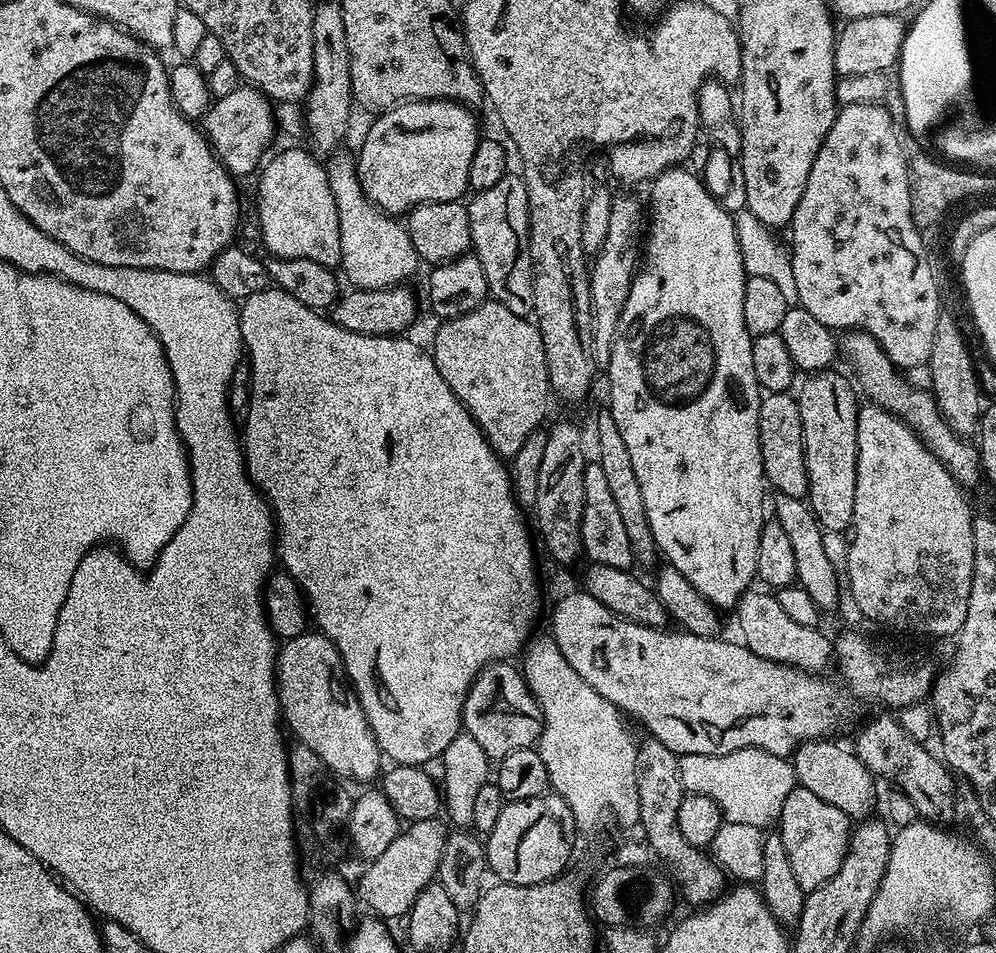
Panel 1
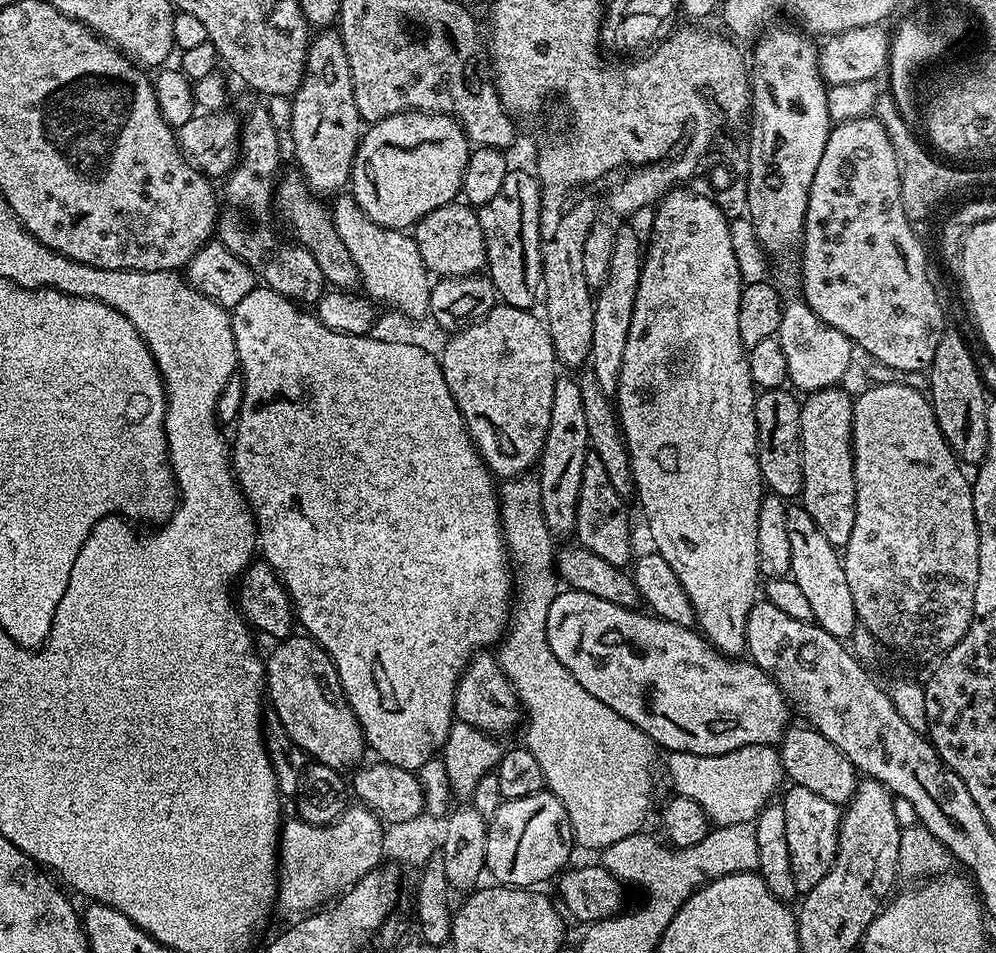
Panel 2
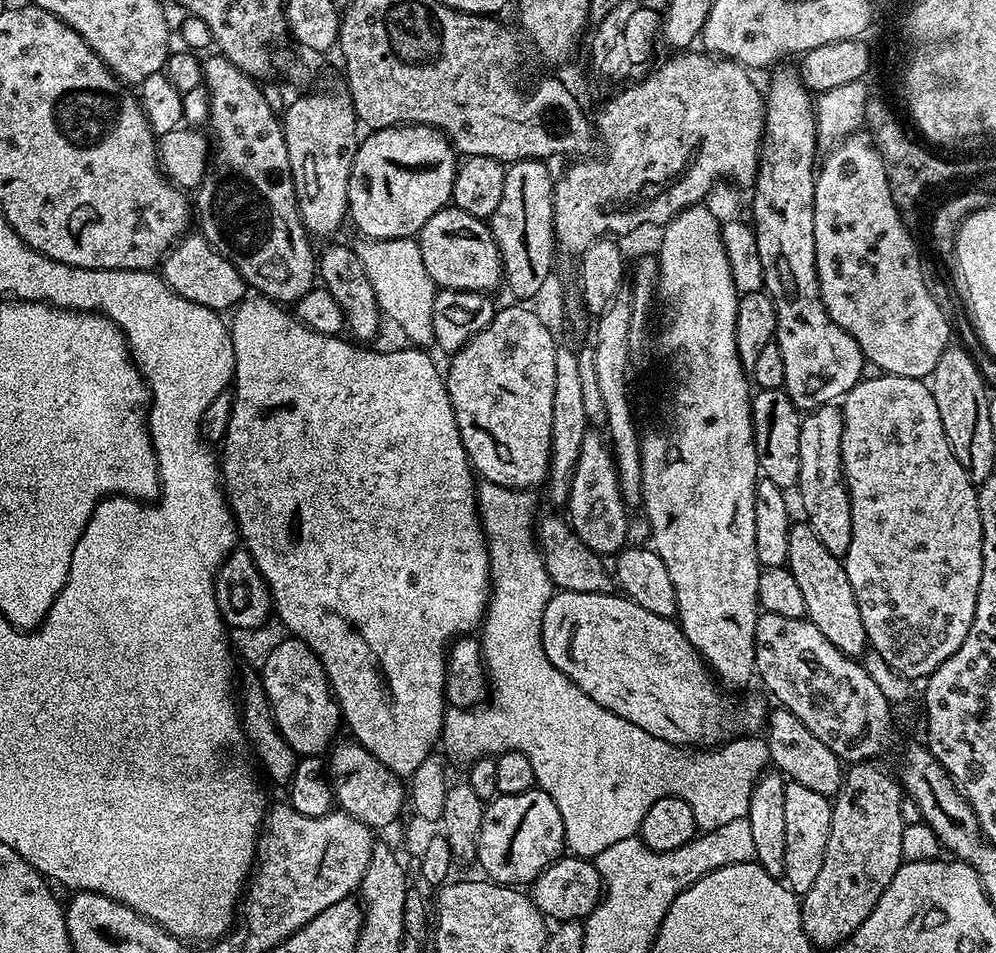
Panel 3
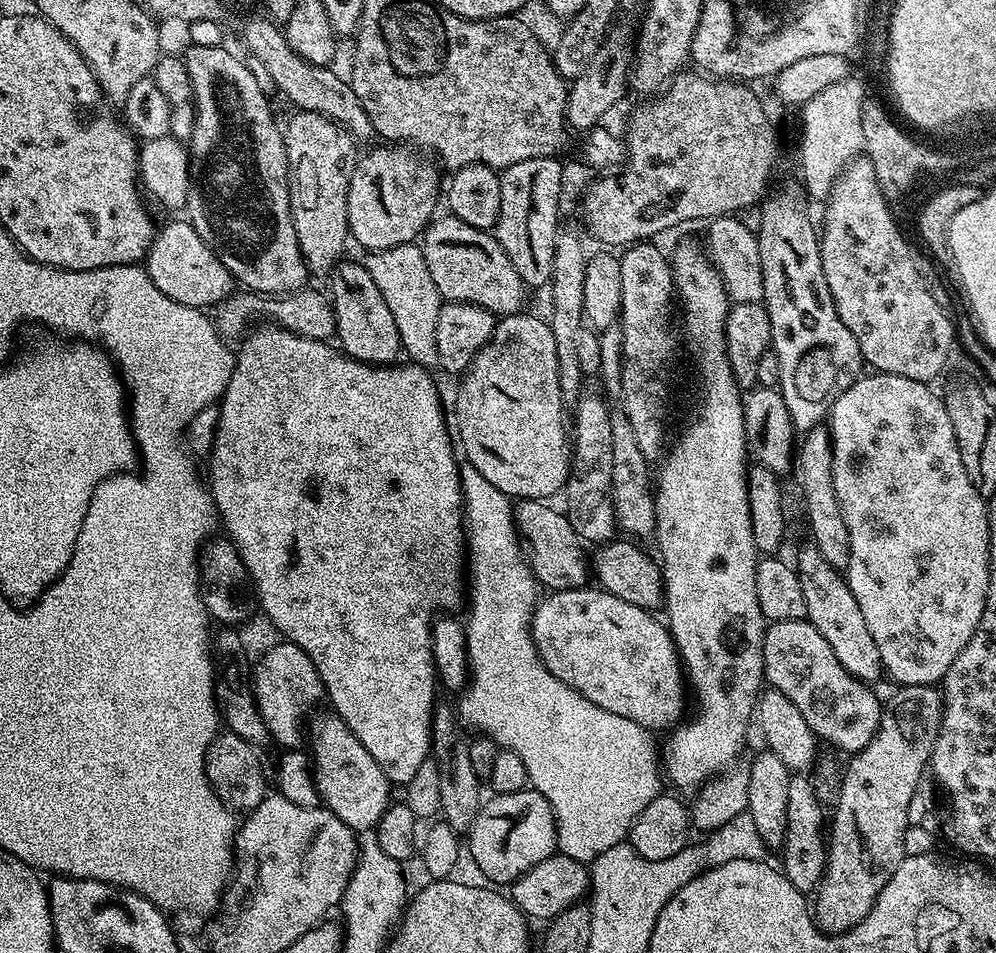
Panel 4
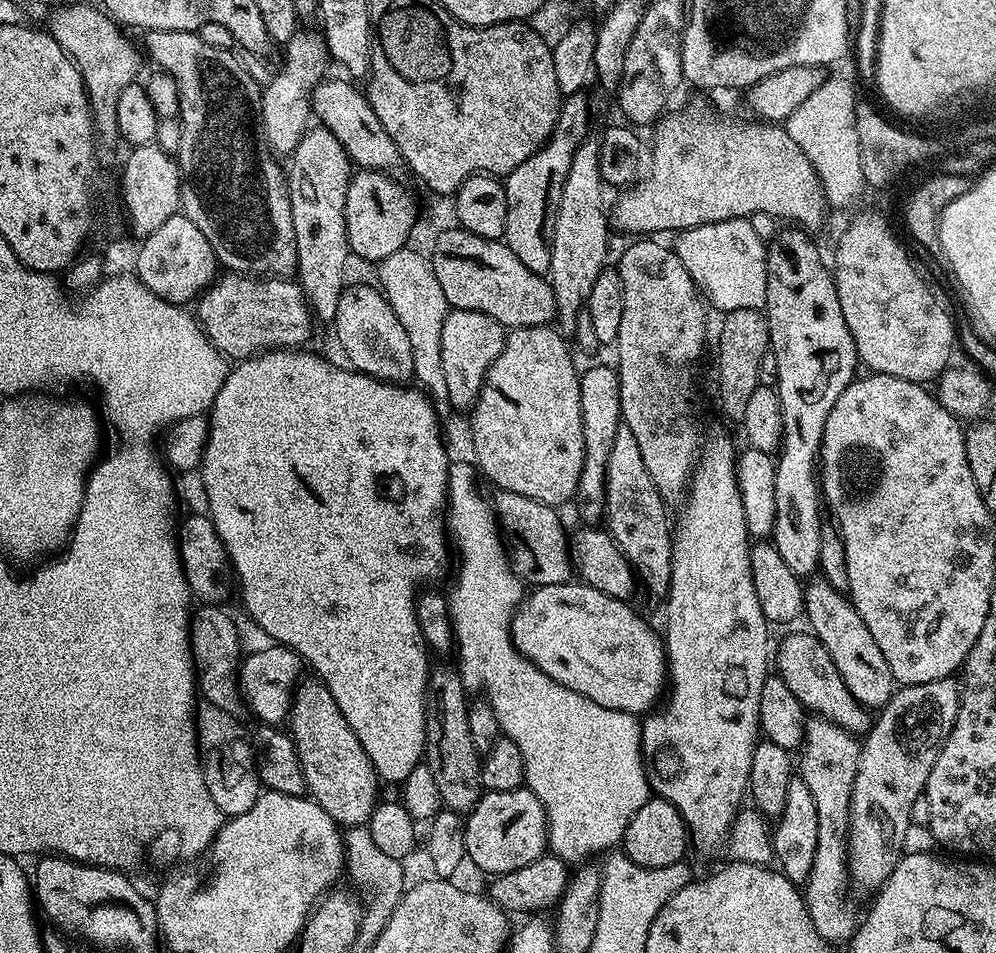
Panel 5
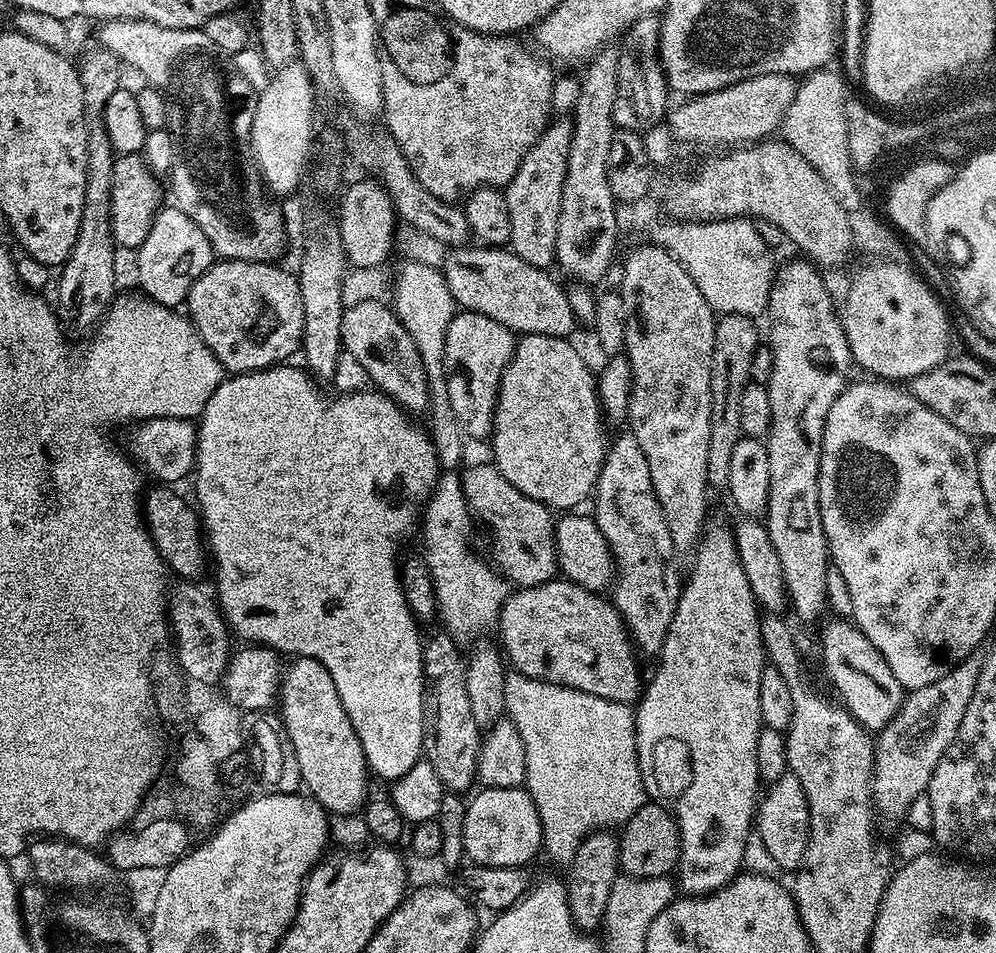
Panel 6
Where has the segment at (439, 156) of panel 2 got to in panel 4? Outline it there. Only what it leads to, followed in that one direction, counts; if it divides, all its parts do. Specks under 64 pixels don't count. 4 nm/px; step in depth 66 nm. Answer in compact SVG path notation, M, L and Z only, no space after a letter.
M384 146L376 148L359 157L356 169L350 178L350 194L348 195L348 230L353 241L368 248L369 253L381 252L394 246L411 244L428 227L430 221L437 215L436 199L442 196L441 169L435 163L427 160L427 155L421 154L412 146Z

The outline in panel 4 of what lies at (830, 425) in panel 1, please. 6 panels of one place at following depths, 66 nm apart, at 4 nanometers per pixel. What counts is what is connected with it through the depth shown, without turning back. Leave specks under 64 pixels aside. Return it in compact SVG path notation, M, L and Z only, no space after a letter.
M817 426L803 433L798 444L798 472L800 468L800 492L804 495L804 512L808 515L808 528L812 531L811 543L834 566L834 570L847 573L850 566L850 530L846 530L846 518L842 518L842 506L834 494L832 473L832 433L827 427Z

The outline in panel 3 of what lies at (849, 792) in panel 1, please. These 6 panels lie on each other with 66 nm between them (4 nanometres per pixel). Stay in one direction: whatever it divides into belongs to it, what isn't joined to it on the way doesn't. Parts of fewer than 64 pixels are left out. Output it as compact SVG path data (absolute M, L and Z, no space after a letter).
M782 706L773 709L766 720L766 739L775 771L791 783L806 786L806 790L814 790L829 798L835 797L844 782L845 769L834 750L830 750L830 746L825 746L820 739L814 738L814 734L810 734L810 730L806 730L806 726L802 726L802 722L790 714L790 710Z

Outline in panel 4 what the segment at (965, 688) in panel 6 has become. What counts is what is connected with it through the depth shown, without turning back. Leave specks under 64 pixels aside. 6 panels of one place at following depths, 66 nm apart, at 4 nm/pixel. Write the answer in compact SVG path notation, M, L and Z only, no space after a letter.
M906 684L895 690L897 692L883 705L874 738L870 738L861 752L847 757L848 765L840 780L840 797L836 800L836 813L830 816L830 835L826 840L828 865L814 893L814 923L822 932L839 934L858 926L858 922L870 914L878 894L882 894L882 886L890 882L890 874L898 870L906 855L904 839L910 827L906 810L910 807L910 798L918 795L916 787L920 784L920 775L926 772L926 765L932 759L944 702L941 689L930 684Z

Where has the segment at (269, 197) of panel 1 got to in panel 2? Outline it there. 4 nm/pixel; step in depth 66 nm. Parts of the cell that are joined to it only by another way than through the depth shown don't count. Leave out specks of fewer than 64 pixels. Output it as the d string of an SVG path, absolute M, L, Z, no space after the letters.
M293 174L277 183L274 208L279 215L280 212L284 215L284 220L292 231L291 239L301 244L306 250L310 250L310 254L314 254L314 262L318 262L318 270L322 270L325 281L333 289L352 290L357 287L360 278L358 266L354 266L354 258L350 258L350 250L346 250L342 238L338 238L338 230L334 230L329 205L314 195L312 189L304 183L303 176Z

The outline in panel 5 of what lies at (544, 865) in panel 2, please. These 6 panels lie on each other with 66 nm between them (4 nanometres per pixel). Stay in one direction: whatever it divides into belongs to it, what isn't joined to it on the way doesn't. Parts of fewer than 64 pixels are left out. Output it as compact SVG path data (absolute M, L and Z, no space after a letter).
M526 786L505 792L485 791L464 821L464 850L472 860L492 876L530 866L548 848L548 813L542 802Z

